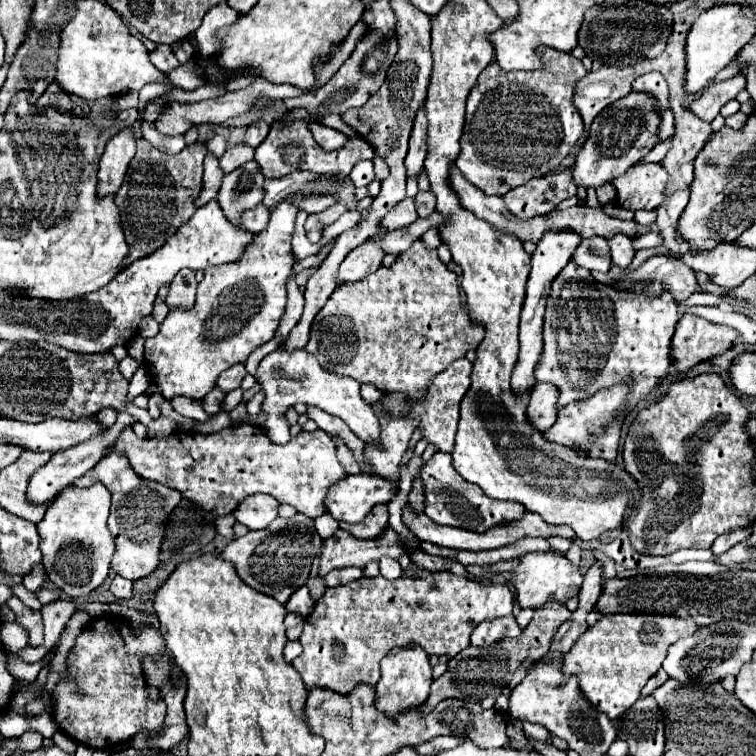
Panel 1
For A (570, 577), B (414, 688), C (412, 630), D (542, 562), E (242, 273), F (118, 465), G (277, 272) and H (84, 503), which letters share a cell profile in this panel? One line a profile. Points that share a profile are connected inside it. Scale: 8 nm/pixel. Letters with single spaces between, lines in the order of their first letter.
A D
B
C
E G
F
H

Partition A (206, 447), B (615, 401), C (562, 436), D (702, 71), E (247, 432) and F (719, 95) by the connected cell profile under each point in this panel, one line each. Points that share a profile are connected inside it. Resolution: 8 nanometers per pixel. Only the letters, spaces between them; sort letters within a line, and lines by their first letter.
A E
B C
D
F

